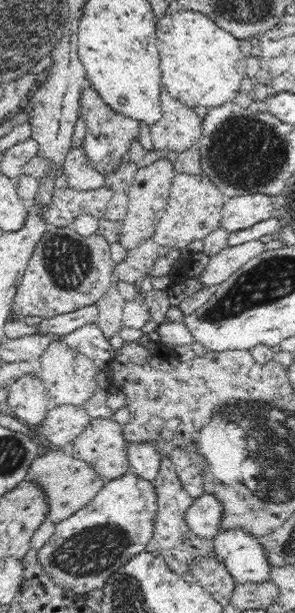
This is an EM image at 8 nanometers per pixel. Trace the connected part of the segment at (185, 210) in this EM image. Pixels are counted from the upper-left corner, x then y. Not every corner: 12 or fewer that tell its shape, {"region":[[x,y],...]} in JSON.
{"region":[[176,174],[152,238],[181,251],[221,226],[227,198]]}

